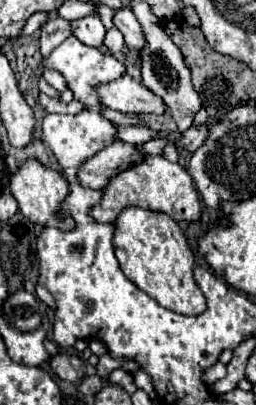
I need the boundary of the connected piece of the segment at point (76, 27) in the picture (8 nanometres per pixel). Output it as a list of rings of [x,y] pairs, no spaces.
[[[87,16],[87,18],[79,18],[71,22],[73,26],[73,34],[87,46],[95,46],[101,48],[103,46],[103,38],[105,38],[105,26],[99,20],[99,16]]]

